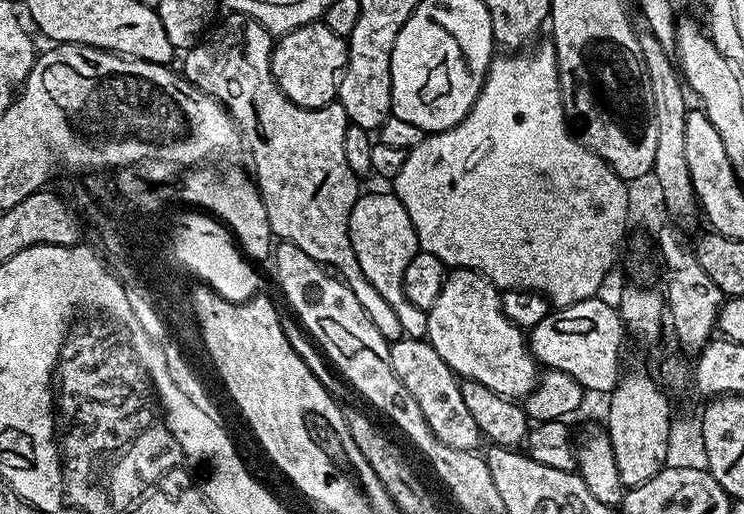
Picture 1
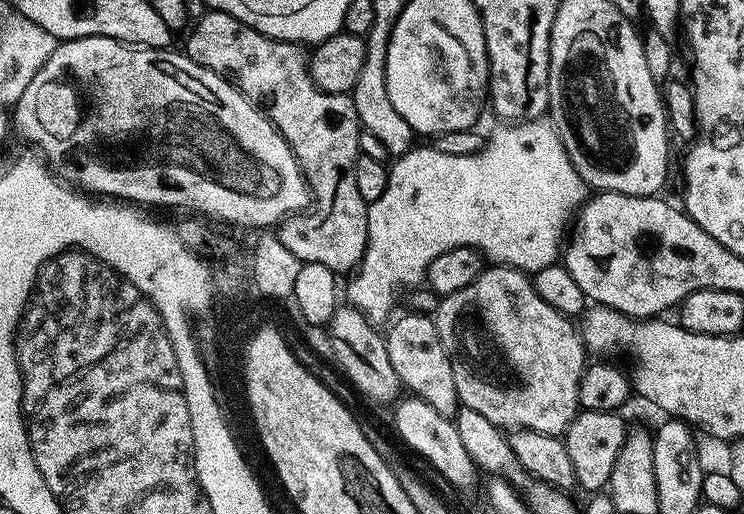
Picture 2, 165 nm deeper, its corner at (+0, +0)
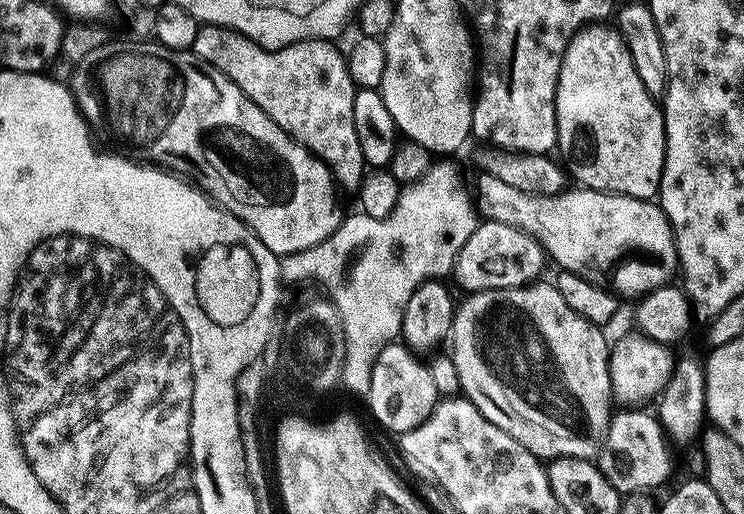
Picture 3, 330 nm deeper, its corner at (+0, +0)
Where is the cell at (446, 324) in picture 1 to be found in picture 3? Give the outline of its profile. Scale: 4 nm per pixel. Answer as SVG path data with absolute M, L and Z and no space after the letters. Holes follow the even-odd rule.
M540 283L465 295L452 314L450 355L458 370L460 392L498 430L506 430L510 438L522 442L538 457L573 456L586 460L595 457L596 448L598 452L601 447L614 411L608 370L610 340L604 337L601 325L592 324L566 306L555 283Z

